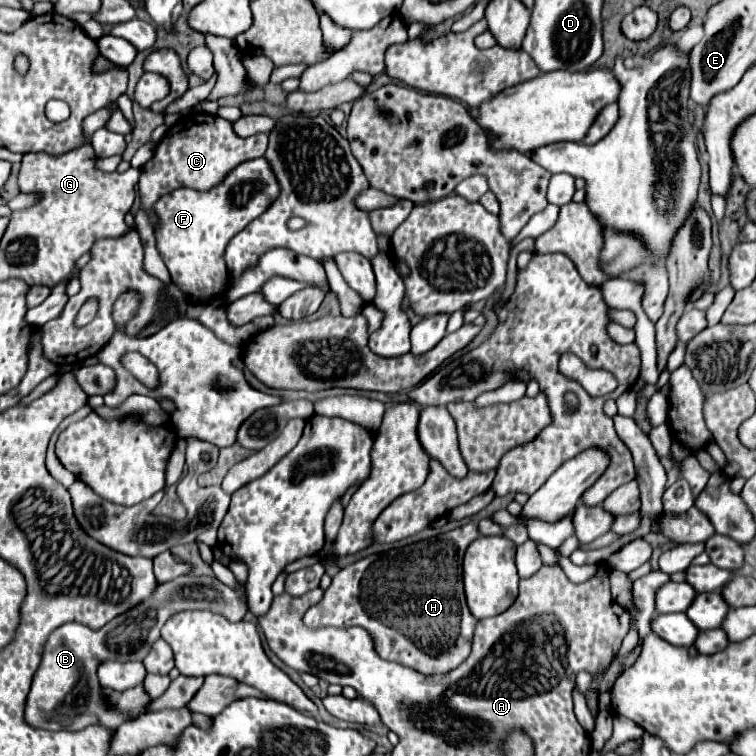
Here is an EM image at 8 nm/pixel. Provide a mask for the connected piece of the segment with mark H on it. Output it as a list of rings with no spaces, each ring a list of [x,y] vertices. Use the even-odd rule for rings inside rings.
[[[465,524],[441,536],[421,540],[411,546],[403,546],[401,550],[389,550],[383,554],[371,554],[361,558],[345,568],[341,568],[331,586],[325,590],[323,598],[305,612],[303,622],[311,628],[321,626],[361,626],[374,639],[378,654],[391,662],[405,664],[425,676],[443,674],[457,668],[471,652],[471,638],[477,620],[469,612],[463,596],[463,554],[467,546],[479,536],[475,524]]]

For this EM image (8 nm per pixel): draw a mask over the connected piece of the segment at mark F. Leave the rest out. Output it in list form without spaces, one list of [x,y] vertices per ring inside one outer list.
[[[257,158],[233,168],[233,172],[209,192],[181,188],[157,200],[153,206],[153,214],[159,222],[155,226],[157,250],[171,274],[171,282],[189,296],[191,304],[207,304],[225,294],[229,272],[223,254],[229,240],[263,214],[277,196],[279,184],[267,160]]]

